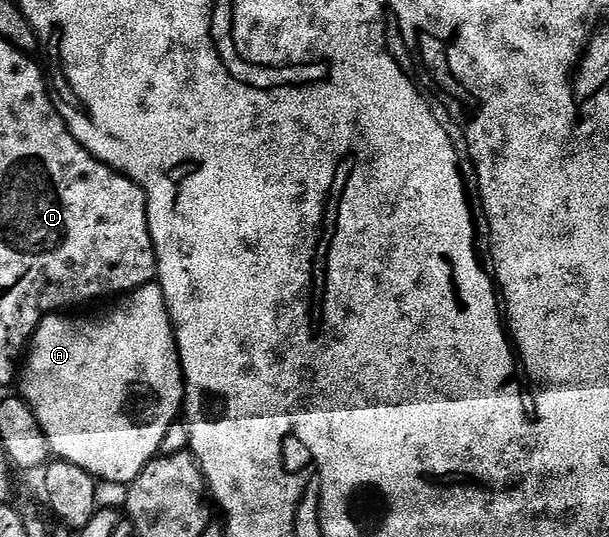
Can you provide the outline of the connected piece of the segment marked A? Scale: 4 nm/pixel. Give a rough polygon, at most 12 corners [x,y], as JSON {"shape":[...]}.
{"shape":[[156,282],[45,316],[19,368],[58,460],[130,485],[185,377]]}

